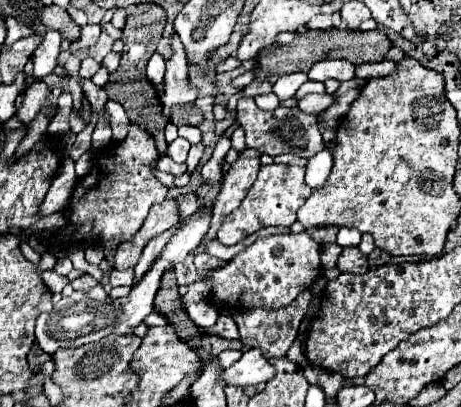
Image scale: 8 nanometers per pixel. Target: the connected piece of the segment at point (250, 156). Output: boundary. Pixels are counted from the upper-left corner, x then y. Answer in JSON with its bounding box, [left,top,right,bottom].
[204,148,260,240]

